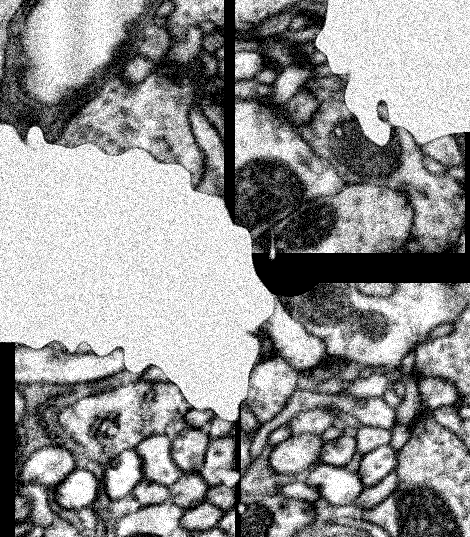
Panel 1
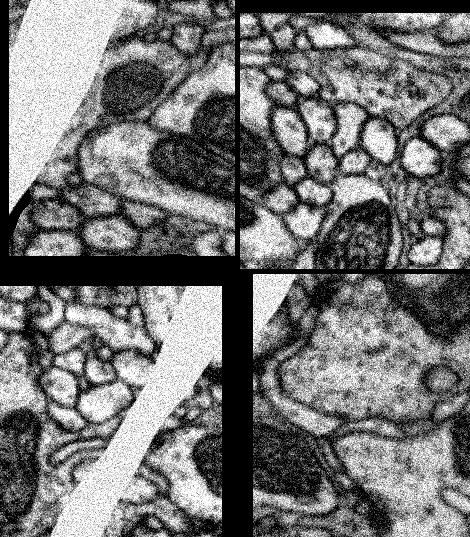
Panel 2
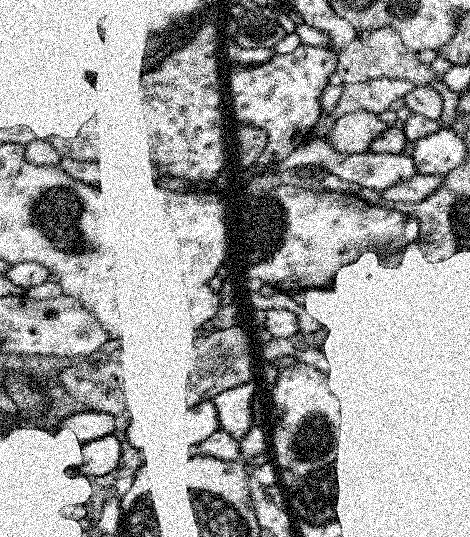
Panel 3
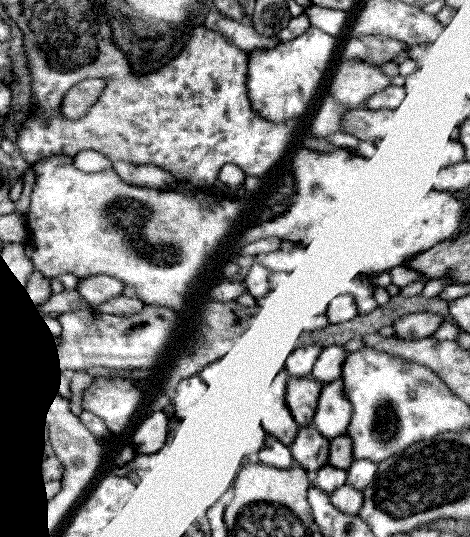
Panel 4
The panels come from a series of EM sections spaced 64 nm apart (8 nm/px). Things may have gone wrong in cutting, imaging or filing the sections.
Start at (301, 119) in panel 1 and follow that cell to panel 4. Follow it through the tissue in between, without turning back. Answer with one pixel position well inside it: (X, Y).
(413, 327)

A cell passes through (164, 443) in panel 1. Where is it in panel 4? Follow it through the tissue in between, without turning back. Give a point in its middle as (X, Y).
(271, 410)

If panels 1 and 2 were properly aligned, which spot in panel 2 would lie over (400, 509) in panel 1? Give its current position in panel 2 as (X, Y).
(38, 430)

